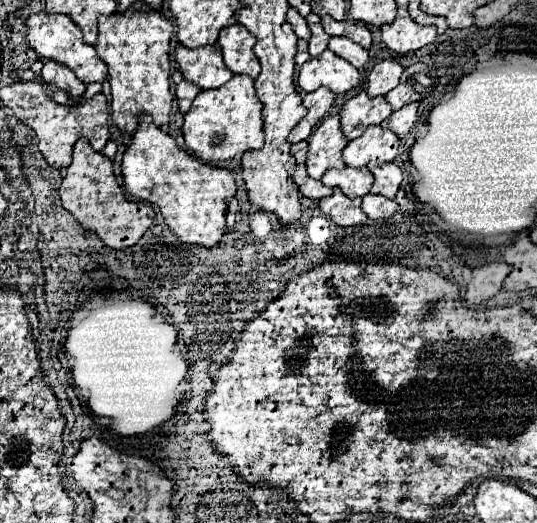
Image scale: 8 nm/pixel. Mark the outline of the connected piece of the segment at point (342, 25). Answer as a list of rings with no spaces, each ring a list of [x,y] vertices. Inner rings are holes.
[[[323,17],[321,25],[327,35],[339,35],[339,37],[349,37],[355,43],[359,43],[363,49],[371,47],[371,31],[367,25],[361,25],[357,21],[335,21],[331,17]]]

